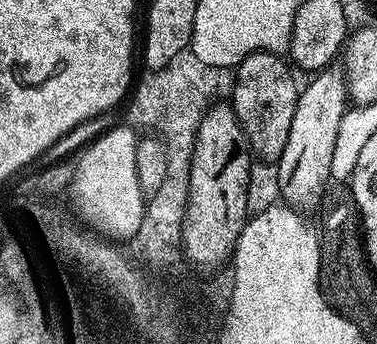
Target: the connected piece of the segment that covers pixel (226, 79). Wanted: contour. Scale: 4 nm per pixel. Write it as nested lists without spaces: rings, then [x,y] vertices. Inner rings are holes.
[[[187,49],[185,51],[180,52],[180,54],[177,54],[176,57],[172,59],[168,63],[167,66],[165,66],[162,70],[159,72],[151,72],[150,74],[146,74],[147,76],[143,76],[140,78],[138,77],[137,83],[134,85],[133,91],[130,93],[129,96],[129,104],[131,100],[131,116],[133,119],[136,120],[134,123],[136,125],[139,124],[156,124],[158,131],[162,134],[163,138],[167,142],[167,147],[171,149],[173,155],[171,160],[175,164],[175,168],[183,168],[184,162],[191,163],[191,149],[195,147],[195,135],[197,134],[197,130],[199,129],[199,123],[201,122],[201,118],[204,114],[207,113],[208,108],[211,107],[212,104],[216,103],[217,97],[215,96],[218,94],[218,92],[226,93],[228,89],[232,87],[233,84],[233,76],[230,71],[226,68],[214,68],[213,66],[205,66],[203,62],[195,54],[193,54],[190,49]]]

